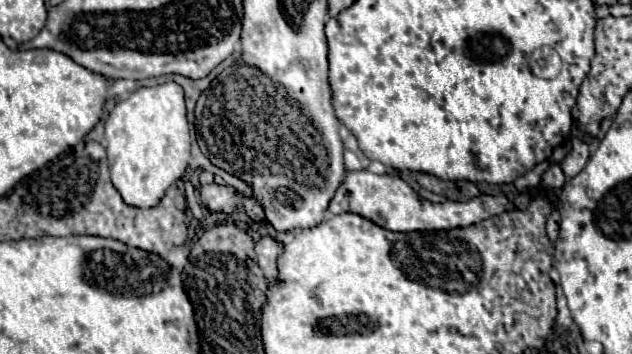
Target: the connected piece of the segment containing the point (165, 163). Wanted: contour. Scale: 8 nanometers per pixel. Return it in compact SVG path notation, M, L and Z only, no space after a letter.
M178 84L138 88L130 98L116 104L104 128L110 178L126 204L152 208L164 198L170 184L184 178L190 160L190 132L184 92Z

